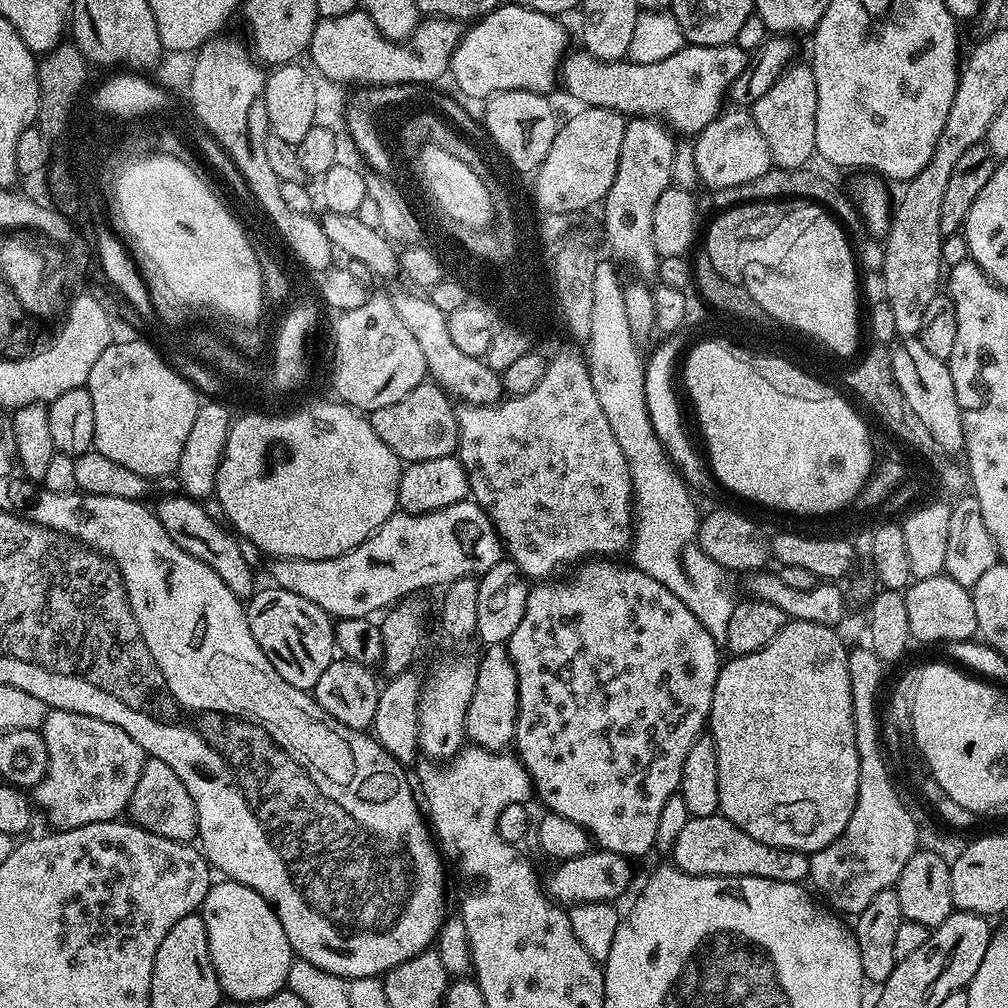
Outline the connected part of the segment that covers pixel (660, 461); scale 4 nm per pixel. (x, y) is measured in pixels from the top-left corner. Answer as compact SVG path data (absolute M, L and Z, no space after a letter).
M600 262L595 271L594 314L590 314L586 359L594 382L594 394L598 394L602 414L606 414L614 438L618 438L618 446L622 446L622 454L626 454L632 479L634 527L630 560L635 568L650 574L654 582L662 582L662 586L666 586L666 590L670 590L670 594L682 601L686 610L706 626L710 638L724 646L726 626L730 626L730 614L738 600L732 597L731 586L724 584L725 569L715 564L700 548L701 513L696 513L689 485L670 461L651 425L644 389L645 359L640 358L636 349L638 341L632 332L630 318L626 318L624 284L616 273L617 265L612 264Z

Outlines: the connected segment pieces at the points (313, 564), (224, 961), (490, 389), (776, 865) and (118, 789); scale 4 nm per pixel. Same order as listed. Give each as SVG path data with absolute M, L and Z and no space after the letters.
M469 498L462 502L454 502L454 506L446 506L442 510L417 516L397 510L390 518L386 518L386 522L382 522L382 526L378 526L374 534L370 534L370 538L366 538L358 547L346 554L338 554L325 560L276 558L271 561L272 565L269 566L268 572L272 575L271 583L275 587L290 590L290 594L298 594L298 598L314 602L336 620L349 620L363 616L375 617L391 608L393 604L413 594L420 594L423 588L432 588L435 584L447 586L458 578L479 577L501 558L502 545L496 527L480 505Z
M220 878L213 883L212 889L201 902L198 914L204 919L206 938L210 942L210 958L218 974L221 993L227 999L229 996L230 999L237 1000L237 1005L243 1006L246 1002L258 1002L285 991L294 953L286 938L286 930L282 930L278 914L274 914L262 894L250 890L250 886L242 886L233 880Z
M392 290L390 295L398 318L402 318L406 330L410 330L410 334L414 334L414 339L417 340L418 346L422 350L422 358L426 358L427 375L439 384L449 397L455 398L457 401L460 399L460 402L464 404L474 406L499 404L505 395L501 373L493 370L488 365L487 359L462 354L462 350L458 350L458 346L454 346L454 341L450 338L448 313L438 310L438 306L434 306L434 302L427 295L412 292Z
M719 814L690 816L673 843L670 860L679 871L691 876L757 876L791 884L808 880L808 856L805 853L778 846L766 846L766 842L750 838L750 834L738 830L734 822Z
M61 708L49 711L42 731L50 762L42 782L38 782L36 787L31 789L30 799L39 811L41 808L48 815L51 827L63 830L123 817L134 794L134 786L138 786L138 778L142 774L146 759L142 746L138 746L138 742L134 742L134 738L130 738L126 730L110 722L102 722L102 718L90 718L81 712L67 712Z

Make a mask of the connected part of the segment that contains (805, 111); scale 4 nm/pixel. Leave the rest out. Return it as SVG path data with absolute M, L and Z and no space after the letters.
M793 62L788 69L754 102L751 114L770 146L770 158L777 168L802 168L809 163L808 159L816 156L814 126L818 114L818 90L814 82L814 70L811 63Z

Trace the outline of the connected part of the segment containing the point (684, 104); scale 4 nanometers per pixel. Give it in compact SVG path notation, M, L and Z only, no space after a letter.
M739 43L722 46L698 46L688 44L678 54L670 54L670 58L662 58L662 62L646 62L633 64L631 60L599 60L583 50L569 51L562 61L562 88L569 92L581 105L590 108L609 108L625 118L646 116L663 122L673 133L684 138L695 137L714 118L719 116L728 100L728 91L734 78L745 75L750 63L749 53L739 48Z

